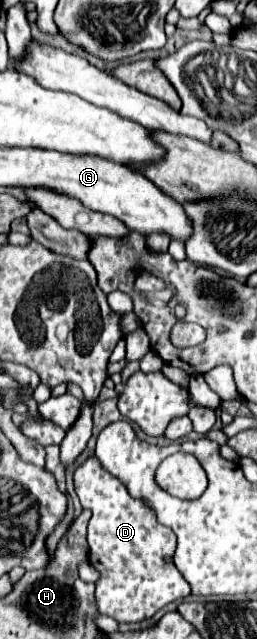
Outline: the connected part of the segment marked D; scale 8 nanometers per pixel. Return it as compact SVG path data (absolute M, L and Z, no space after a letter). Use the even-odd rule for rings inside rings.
M96 455L74 471L74 489L82 507L92 511L88 559L100 573L96 601L102 615L110 615L120 623L138 623L150 619L164 605L190 595L188 581L172 561L176 535L158 523L154 511L142 499L134 499L126 485L102 467Z

